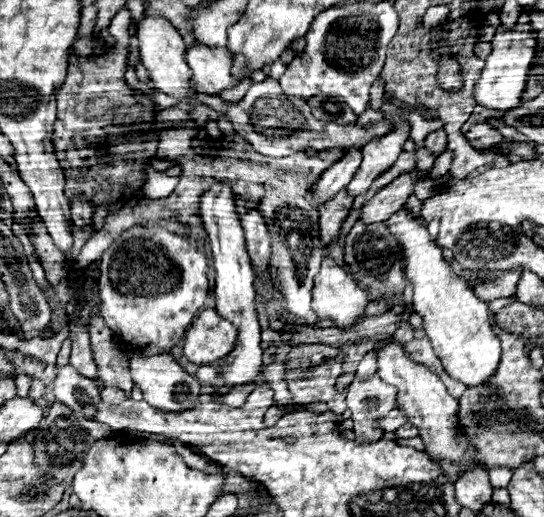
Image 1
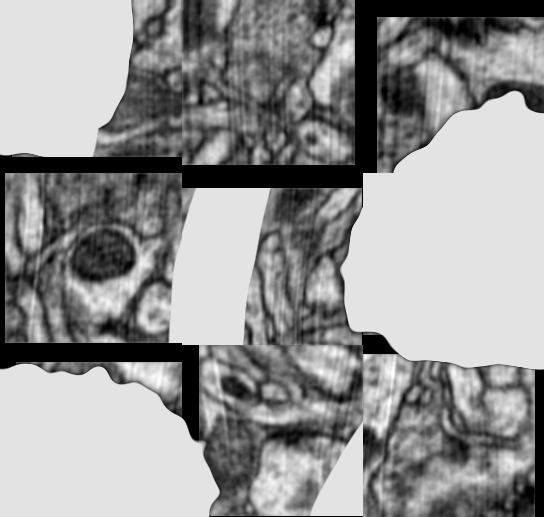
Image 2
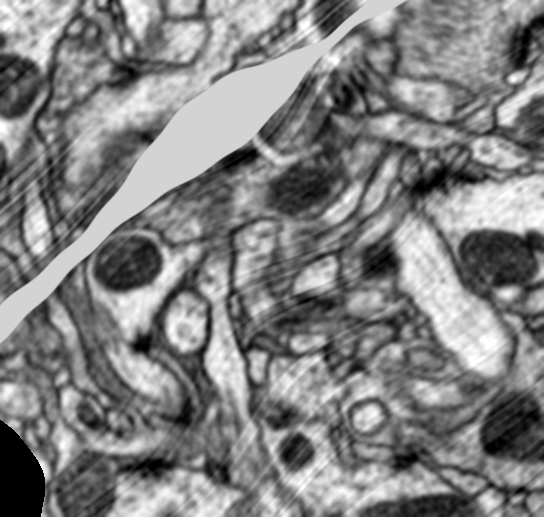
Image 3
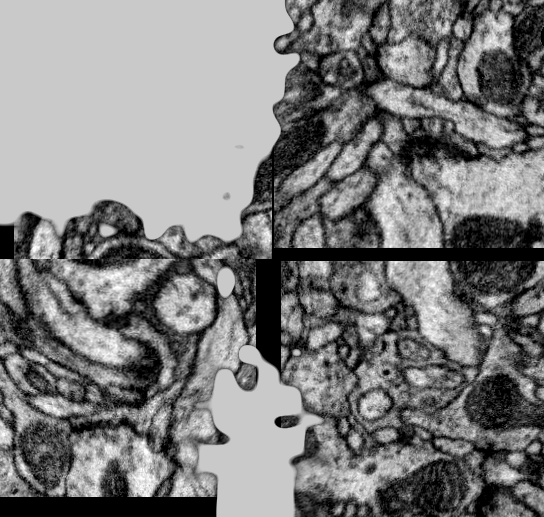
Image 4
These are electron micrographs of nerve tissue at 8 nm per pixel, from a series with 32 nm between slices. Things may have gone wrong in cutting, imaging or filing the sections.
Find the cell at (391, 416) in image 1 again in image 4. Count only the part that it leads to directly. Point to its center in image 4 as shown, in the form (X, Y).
(495, 413)

